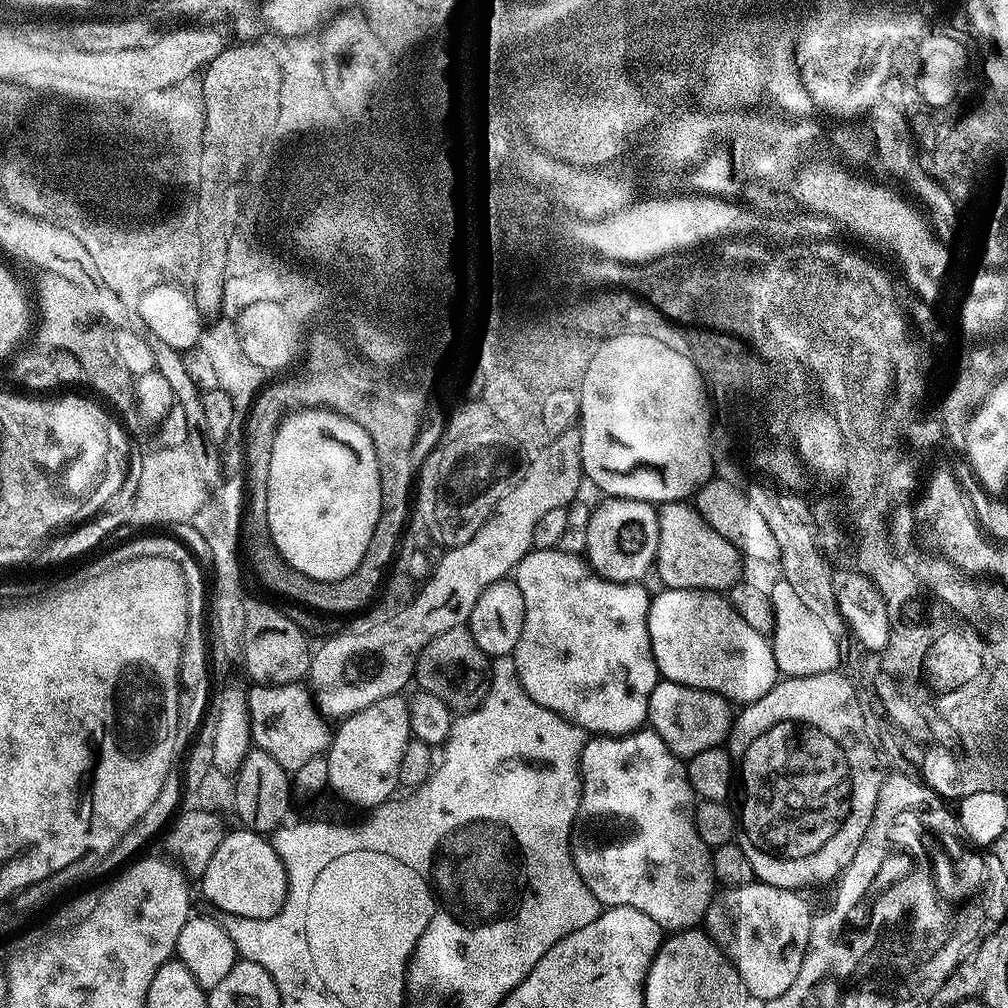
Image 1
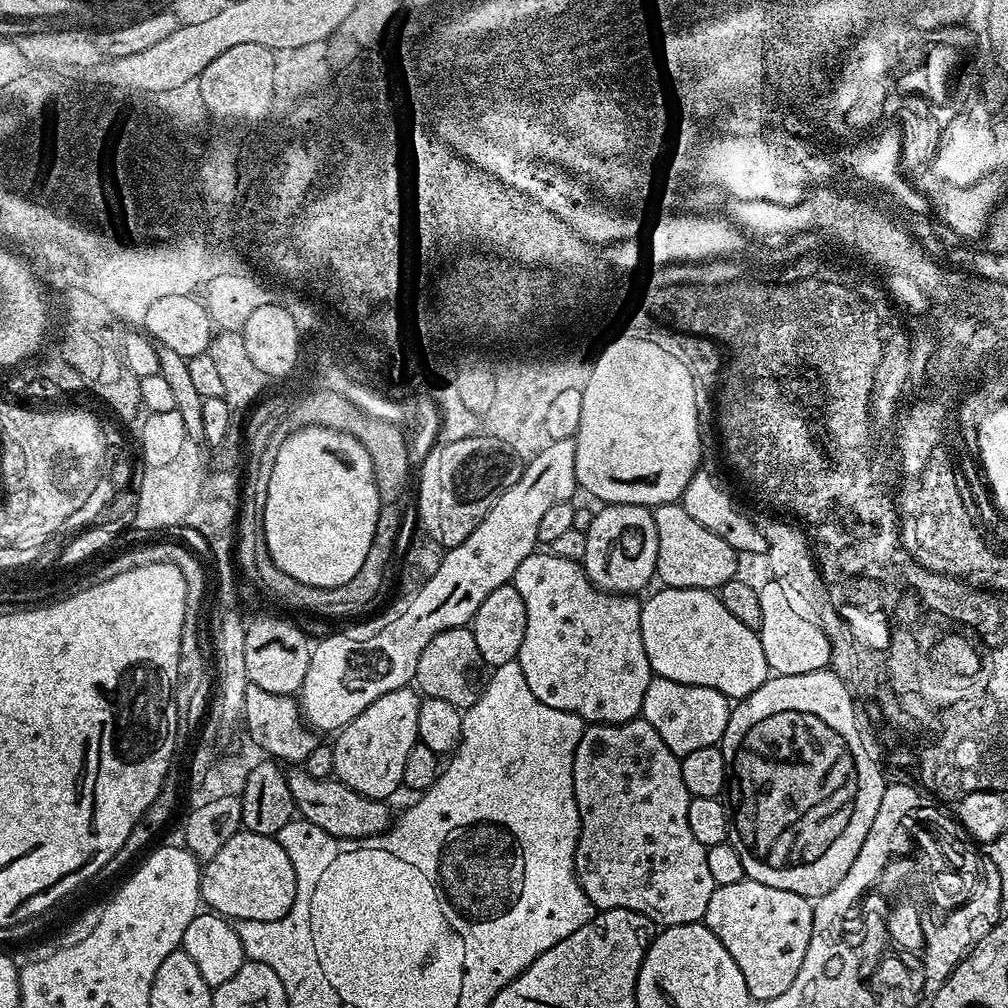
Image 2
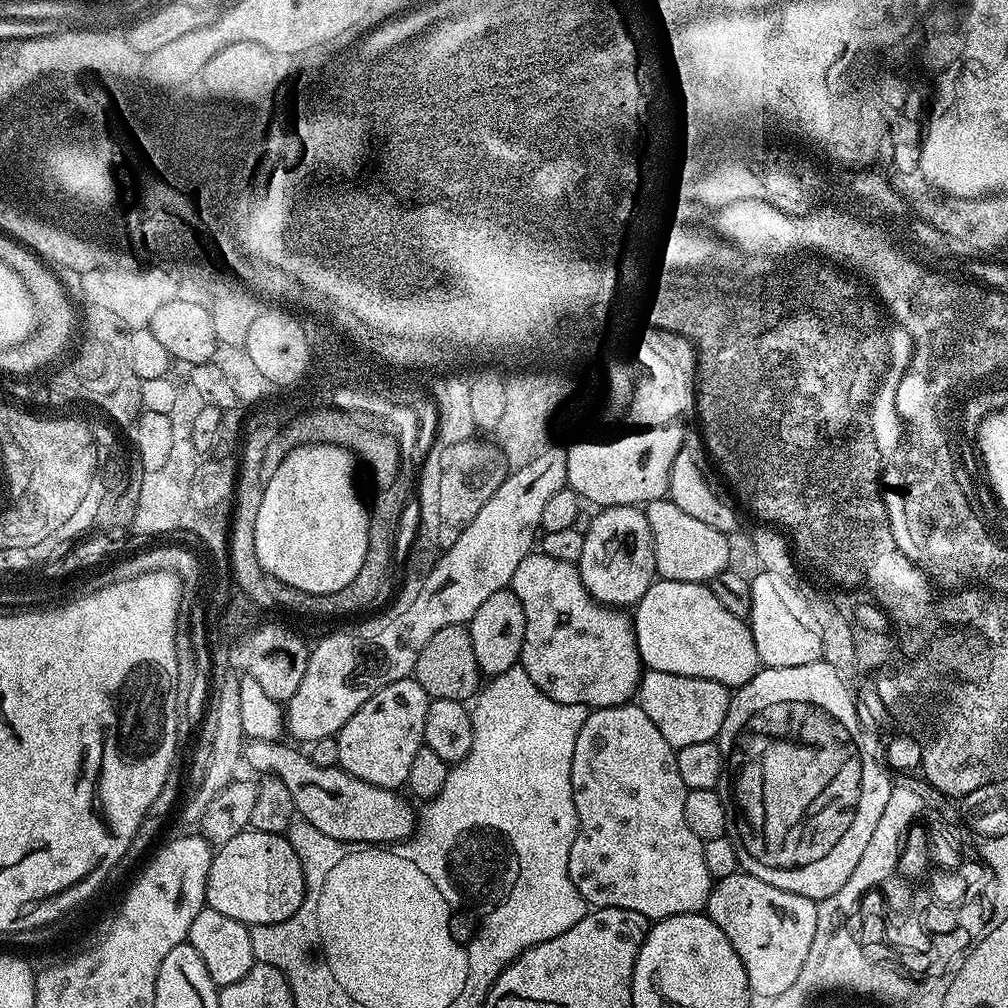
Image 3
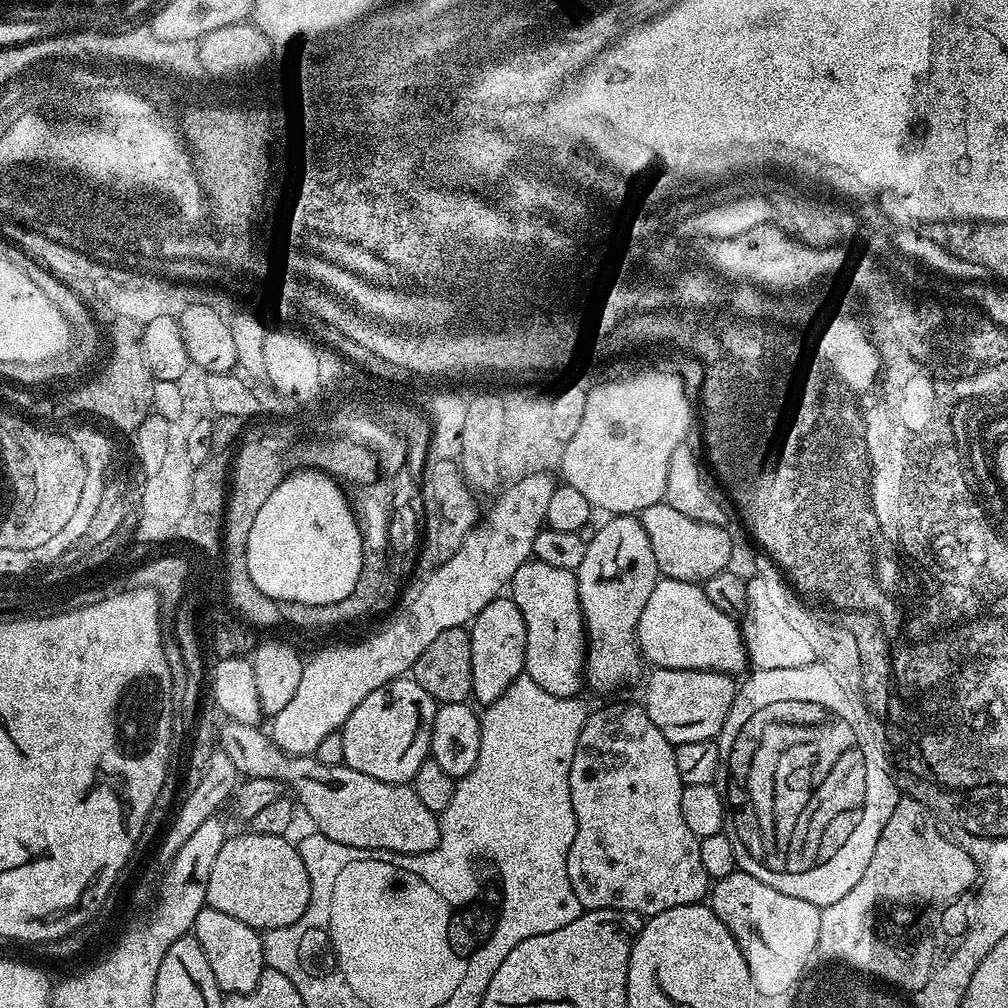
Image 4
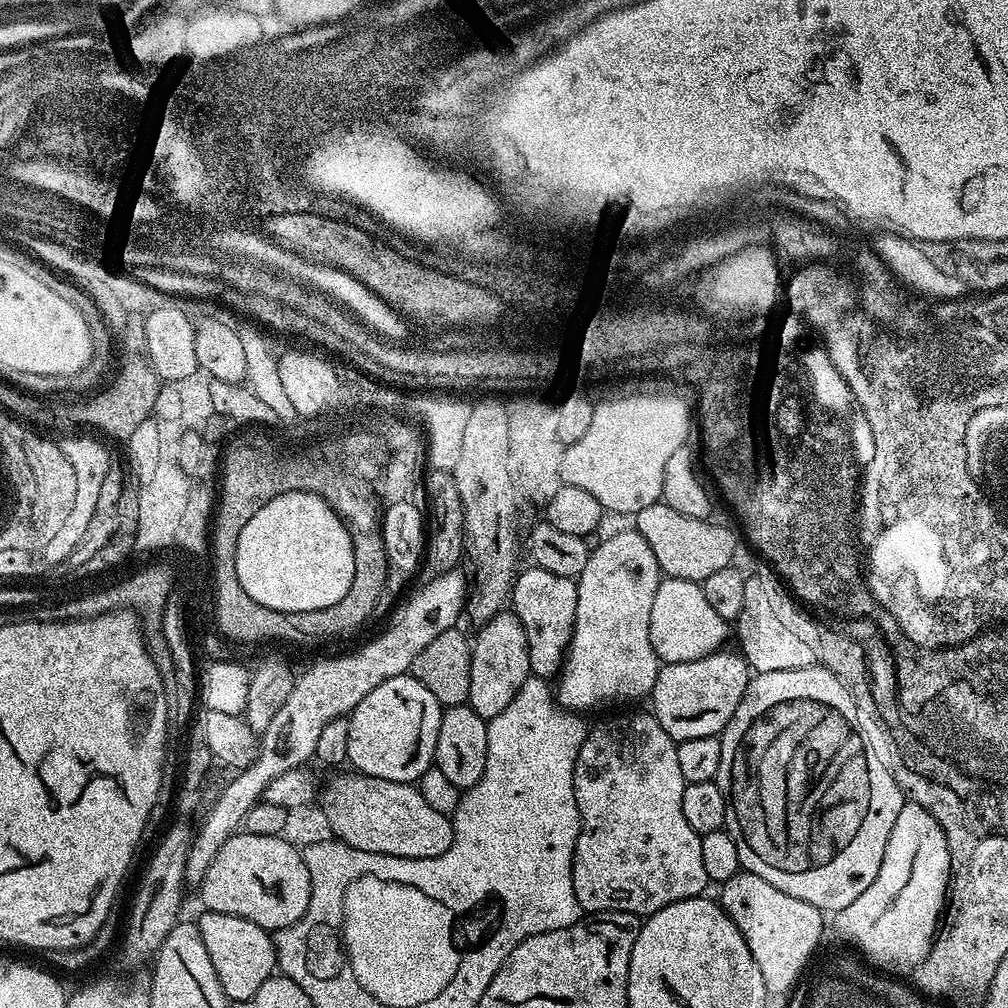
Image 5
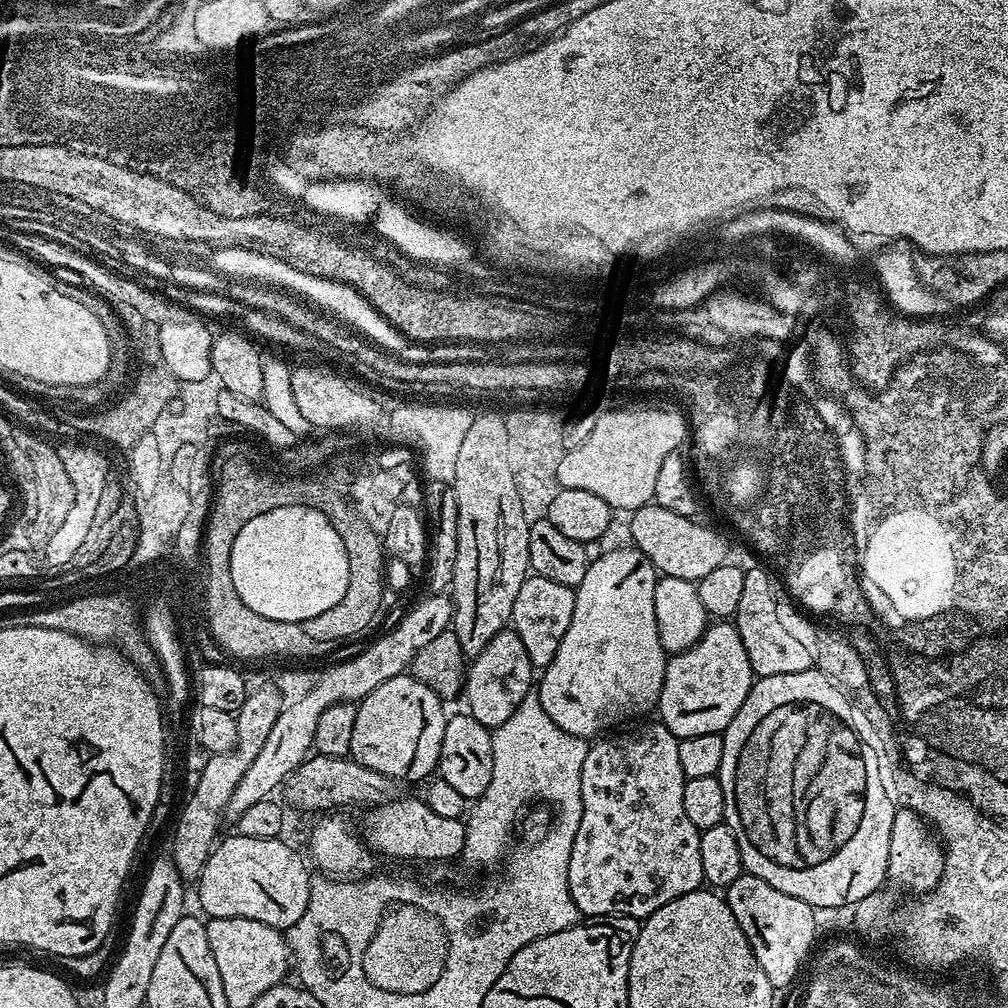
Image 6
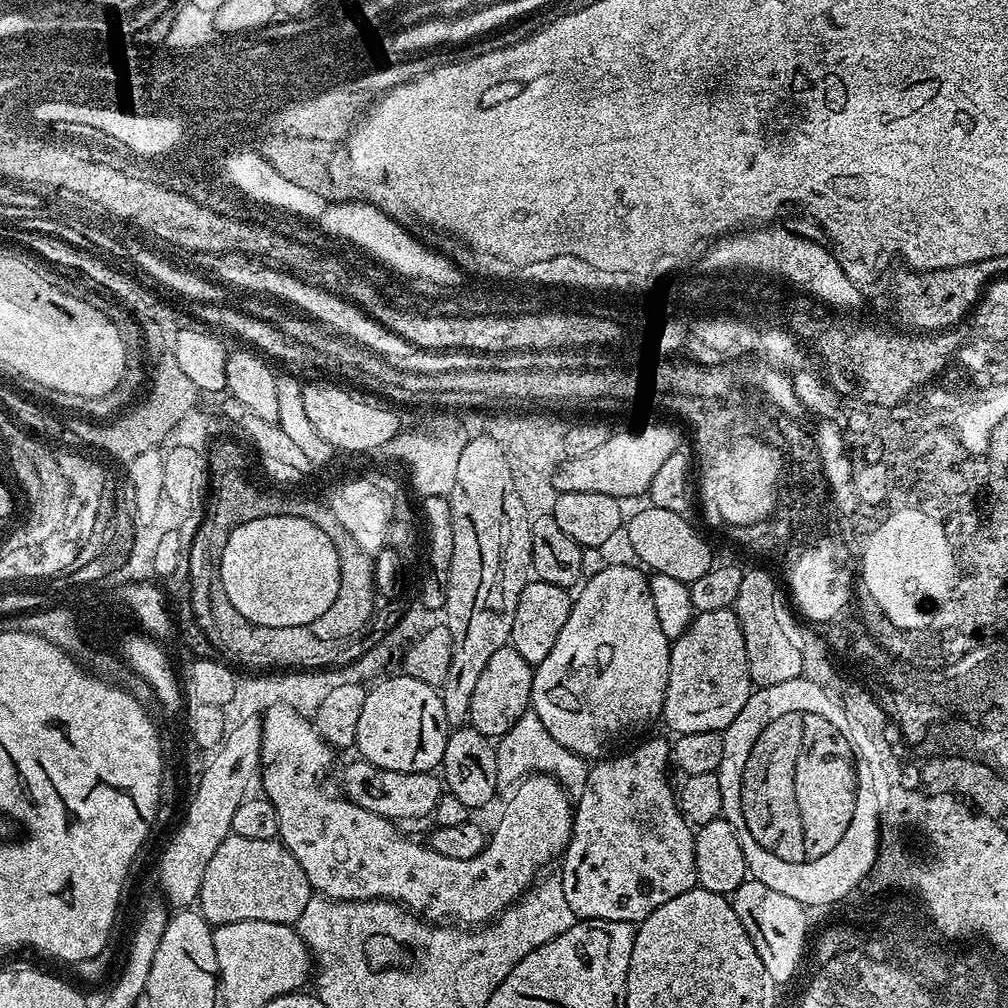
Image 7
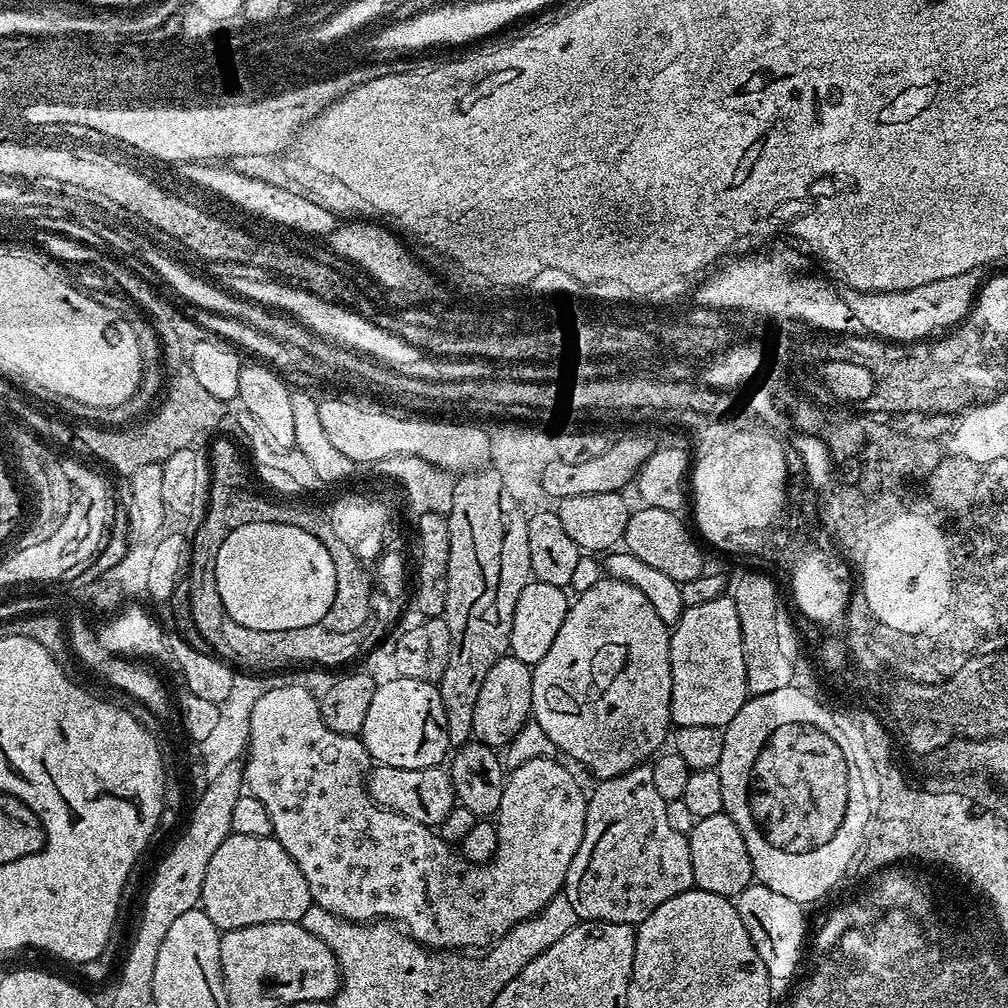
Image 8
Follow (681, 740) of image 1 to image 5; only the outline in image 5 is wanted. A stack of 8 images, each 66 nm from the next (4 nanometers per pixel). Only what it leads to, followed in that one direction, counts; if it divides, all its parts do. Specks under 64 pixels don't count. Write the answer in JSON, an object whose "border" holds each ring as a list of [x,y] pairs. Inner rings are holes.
{"border":[[[728,651],[711,652],[690,662],[661,663],[650,697],[650,712],[672,740],[719,736],[738,710],[738,702],[748,689],[750,669],[739,651]]]}

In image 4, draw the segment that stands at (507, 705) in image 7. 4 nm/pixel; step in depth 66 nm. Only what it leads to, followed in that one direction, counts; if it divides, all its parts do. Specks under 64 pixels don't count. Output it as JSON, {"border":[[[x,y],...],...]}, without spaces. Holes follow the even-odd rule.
{"border":[[[501,594],[491,600],[470,624],[470,670],[475,703],[480,706],[493,704],[514,678],[522,675],[525,658],[526,622],[522,618],[522,610],[518,610],[507,595]]]}

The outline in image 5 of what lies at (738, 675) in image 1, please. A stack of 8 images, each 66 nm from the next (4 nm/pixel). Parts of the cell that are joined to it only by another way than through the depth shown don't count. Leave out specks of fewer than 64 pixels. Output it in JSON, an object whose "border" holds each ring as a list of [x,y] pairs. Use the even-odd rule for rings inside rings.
{"border":[[[661,579],[658,594],[654,594],[654,606],[650,606],[650,646],[654,646],[661,662],[677,664],[709,656],[725,647],[727,636],[730,636],[729,621],[723,620],[706,602],[697,581]]]}

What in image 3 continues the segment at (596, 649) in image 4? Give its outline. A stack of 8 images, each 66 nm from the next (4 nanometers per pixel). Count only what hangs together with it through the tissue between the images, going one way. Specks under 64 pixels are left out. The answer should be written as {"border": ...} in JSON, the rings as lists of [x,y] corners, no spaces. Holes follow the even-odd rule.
{"border":[[[630,504],[601,507],[592,517],[589,532],[584,534],[578,567],[586,590],[598,603],[621,610],[635,606],[657,579],[650,522],[644,508]]]}

